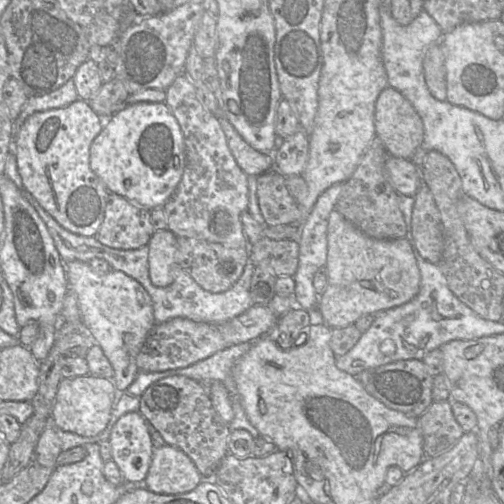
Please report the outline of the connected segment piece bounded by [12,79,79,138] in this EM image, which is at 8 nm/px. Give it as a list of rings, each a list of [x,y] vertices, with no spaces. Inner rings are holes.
[[[72,79],[48,94],[27,98],[19,116],[13,120],[12,137],[17,136],[24,121],[33,113],[65,107],[78,100],[78,98]]]

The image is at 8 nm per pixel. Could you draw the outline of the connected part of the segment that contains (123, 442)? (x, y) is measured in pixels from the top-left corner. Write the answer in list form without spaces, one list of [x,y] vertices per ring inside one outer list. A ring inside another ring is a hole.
[[[139,411],[122,415],[113,426],[108,441],[112,460],[118,466],[125,481],[143,483],[154,450],[147,420]]]

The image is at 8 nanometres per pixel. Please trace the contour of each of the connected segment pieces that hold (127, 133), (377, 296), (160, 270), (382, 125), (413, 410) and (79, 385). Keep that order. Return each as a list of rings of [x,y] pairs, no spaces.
[[[165,102],[126,105],[109,119],[90,146],[90,167],[110,193],[121,195],[149,210],[163,207],[181,181],[186,162],[182,130]]]
[[[334,209],[328,219],[327,245],[327,285],[318,297],[317,309],[331,329],[346,328],[364,315],[400,306],[418,293],[420,273],[405,237],[373,239]]]
[[[169,229],[155,230],[147,246],[149,249],[149,277],[157,287],[169,286],[173,278],[177,237]]]
[[[387,86],[375,105],[376,135],[389,155],[410,159],[423,140],[423,122],[412,104]]]
[[[399,360],[377,368],[367,369],[356,378],[364,389],[390,409],[408,416],[419,417],[432,404],[433,377],[422,360]]]
[[[85,375],[62,378],[52,407],[52,423],[58,429],[84,437],[93,437],[107,426],[115,406],[116,387],[110,379]]]

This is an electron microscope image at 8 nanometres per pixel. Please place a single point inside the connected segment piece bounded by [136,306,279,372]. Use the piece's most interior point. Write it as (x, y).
(179, 342)

